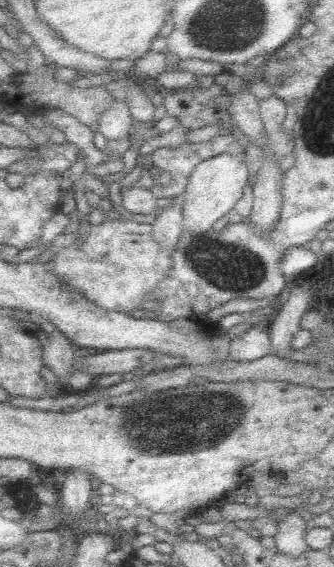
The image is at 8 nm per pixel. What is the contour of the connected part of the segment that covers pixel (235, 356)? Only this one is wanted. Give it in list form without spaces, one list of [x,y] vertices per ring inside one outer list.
[[[267,323],[250,326],[248,332],[229,344],[228,357],[232,360],[254,360],[270,353],[271,340]]]

